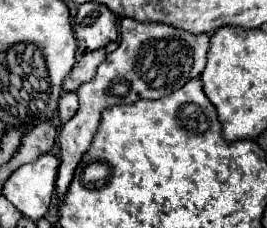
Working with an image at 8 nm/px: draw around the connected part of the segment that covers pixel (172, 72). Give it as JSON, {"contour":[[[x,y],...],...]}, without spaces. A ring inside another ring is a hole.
{"contour":[[[124,18],[120,22],[118,48],[106,54],[106,60],[98,66],[94,80],[82,84],[82,88],[76,90],[80,98],[80,108],[76,116],[68,120],[60,130],[58,144],[62,150],[62,162],[60,162],[58,180],[56,180],[58,204],[62,204],[70,188],[70,182],[74,178],[74,170],[98,132],[102,110],[118,104],[134,104],[146,98],[162,98],[174,90],[180,90],[188,80],[198,78],[200,72],[204,70],[208,42],[210,42],[208,34],[190,34],[182,28],[168,26],[168,24],[150,24],[150,22],[138,22],[132,18]]]}

